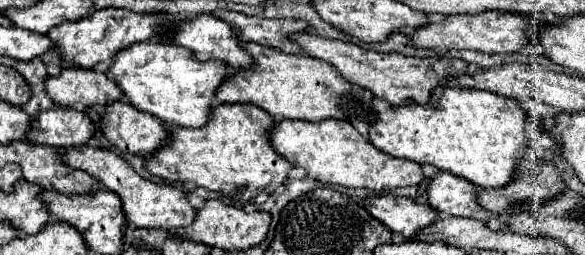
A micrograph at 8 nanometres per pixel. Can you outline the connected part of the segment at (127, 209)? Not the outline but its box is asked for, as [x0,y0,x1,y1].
[62,146,196,230]

